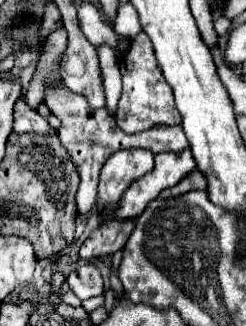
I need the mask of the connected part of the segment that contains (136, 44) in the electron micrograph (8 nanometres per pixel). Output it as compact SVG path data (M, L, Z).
M145 32L137 34L129 42L129 48L119 58L119 66L121 66L121 76L123 76L123 94L121 94L119 108L117 108L117 126L125 134L145 132L153 126L181 124L181 114L177 112L177 106L173 100L173 90L161 74L161 68L153 54L153 44Z

